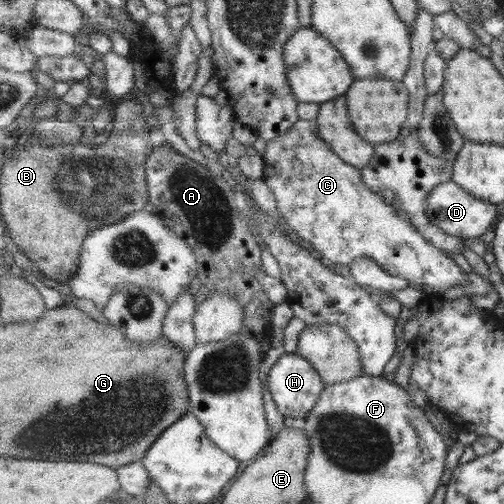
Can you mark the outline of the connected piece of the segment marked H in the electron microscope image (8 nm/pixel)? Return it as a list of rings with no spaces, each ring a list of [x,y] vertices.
[[[285,352],[280,356],[277,364],[271,367],[268,374],[268,384],[281,414],[293,422],[301,422],[308,417],[327,386],[313,363],[297,352]]]

